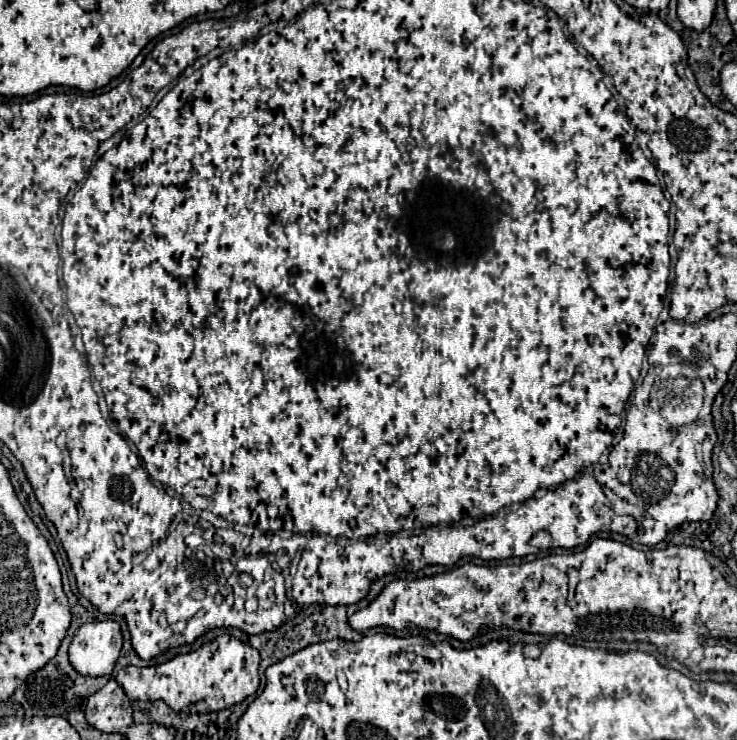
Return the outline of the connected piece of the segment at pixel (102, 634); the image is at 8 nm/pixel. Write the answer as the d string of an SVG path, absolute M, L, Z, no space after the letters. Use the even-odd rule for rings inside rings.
M114 619L82 625L70 645L70 663L88 677L110 675L122 651L120 623Z

